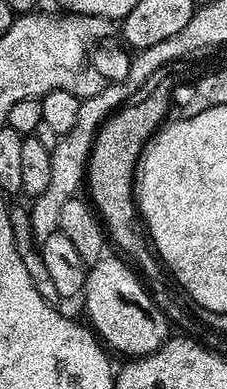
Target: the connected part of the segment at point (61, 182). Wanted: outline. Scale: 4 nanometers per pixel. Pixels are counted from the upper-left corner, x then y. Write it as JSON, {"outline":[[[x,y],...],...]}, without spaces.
{"outline":[[[103,86],[96,94],[85,97],[80,106],[80,114],[76,117],[76,126],[68,130],[58,138],[58,145],[50,150],[52,158],[52,178],[48,181],[48,186],[44,189],[44,194],[33,197],[28,211],[31,220],[31,232],[35,241],[41,242],[48,238],[48,234],[58,231],[60,222],[60,210],[64,207],[64,202],[75,199],[79,195],[78,187],[83,187],[86,178],[86,166],[90,162],[90,151],[94,145],[94,139],[115,107],[114,96],[109,92],[109,87]]]}

